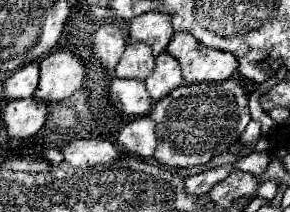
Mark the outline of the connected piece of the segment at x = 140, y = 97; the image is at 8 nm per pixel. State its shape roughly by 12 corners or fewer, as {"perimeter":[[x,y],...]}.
{"perimeter":[[114,77],[112,103],[122,115],[150,113],[144,81]]}

